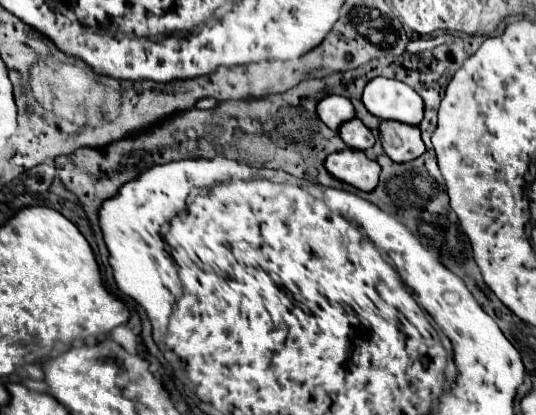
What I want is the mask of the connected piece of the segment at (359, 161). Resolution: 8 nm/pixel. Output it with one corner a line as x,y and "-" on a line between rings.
343,149
325,159
325,169
337,181
347,183
359,191
373,191
379,181
379,163
369,159
363,151

